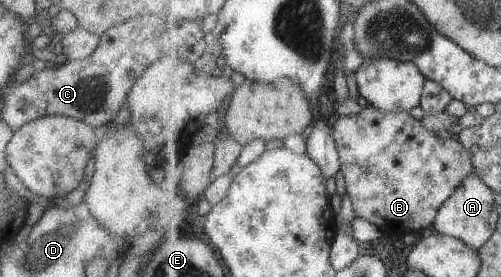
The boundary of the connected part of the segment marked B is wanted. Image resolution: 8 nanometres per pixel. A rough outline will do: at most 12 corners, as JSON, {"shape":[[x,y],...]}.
{"shape":[[370,104],[334,128],[355,213],[432,232],[478,172],[460,140]]}

